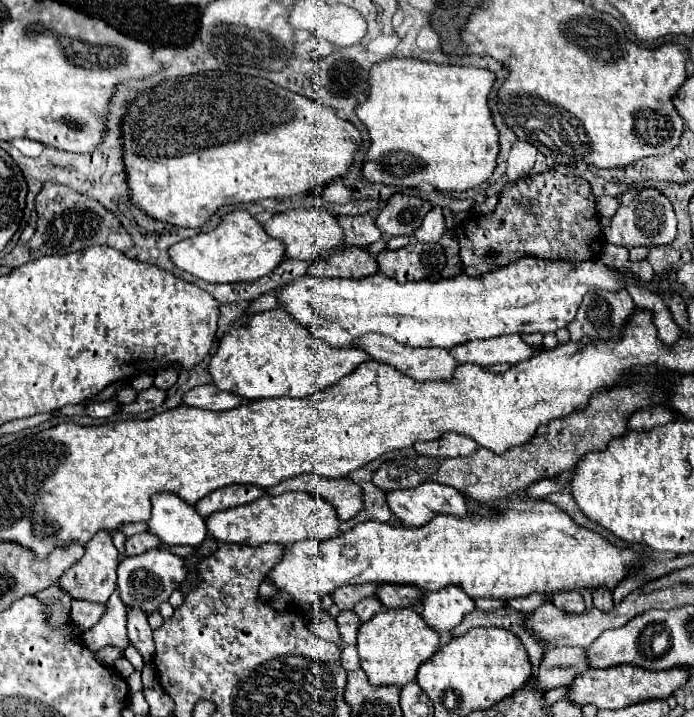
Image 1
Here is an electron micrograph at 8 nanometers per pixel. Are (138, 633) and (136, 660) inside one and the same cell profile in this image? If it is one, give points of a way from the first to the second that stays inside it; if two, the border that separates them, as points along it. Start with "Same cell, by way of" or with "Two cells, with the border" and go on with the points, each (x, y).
Two cells, with the border (130, 643), (135, 648), (137, 648), (137, 650), (139, 650), (141, 656), (143, 656), (143, 660), (146, 663)

